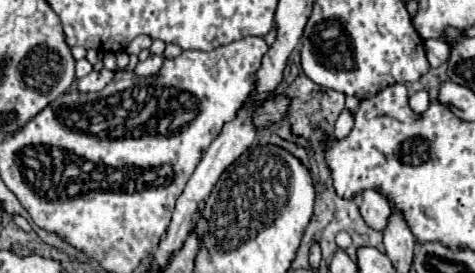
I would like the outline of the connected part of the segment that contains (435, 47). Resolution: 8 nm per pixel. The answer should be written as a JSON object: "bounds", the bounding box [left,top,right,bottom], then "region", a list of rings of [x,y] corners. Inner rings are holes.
{"bounds":[424,39,450,67],"region":[[[426,39],[424,47],[426,47],[426,57],[428,57],[430,67],[442,65],[450,55],[450,47],[446,43],[442,43],[440,39]]]}

